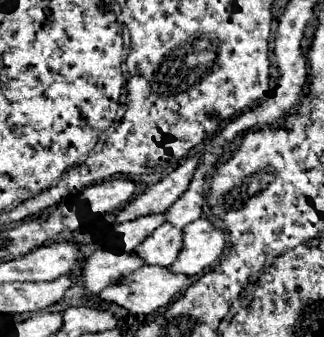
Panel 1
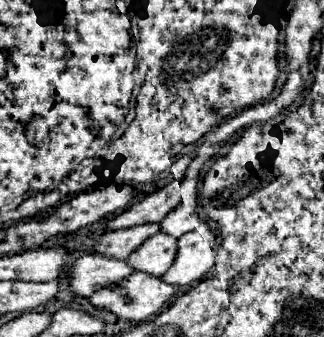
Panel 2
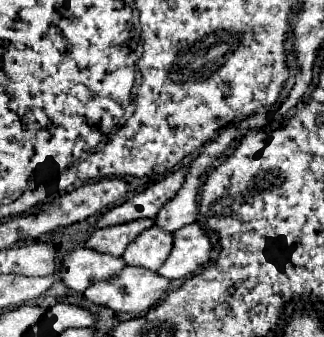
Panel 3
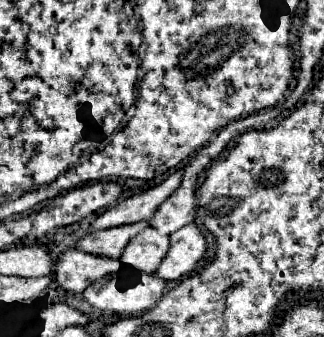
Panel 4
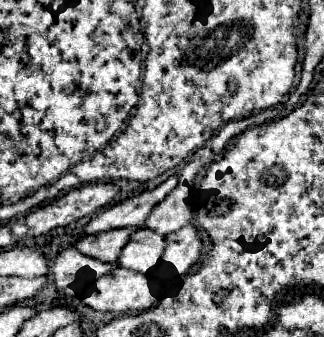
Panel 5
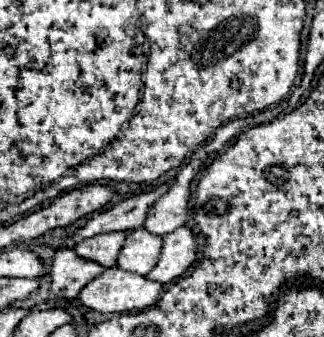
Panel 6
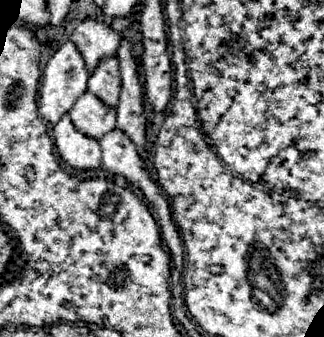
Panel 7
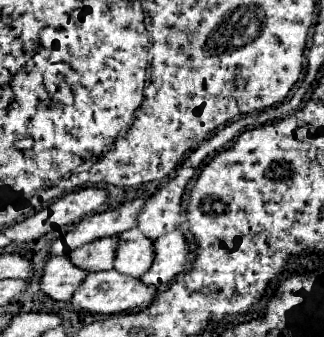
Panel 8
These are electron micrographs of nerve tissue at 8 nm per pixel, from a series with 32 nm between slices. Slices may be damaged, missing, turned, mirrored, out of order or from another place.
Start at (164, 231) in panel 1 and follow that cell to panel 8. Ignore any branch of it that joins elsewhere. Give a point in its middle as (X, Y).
(135, 253)

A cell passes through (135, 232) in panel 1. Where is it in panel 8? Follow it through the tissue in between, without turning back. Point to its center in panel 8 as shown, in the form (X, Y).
(99, 256)

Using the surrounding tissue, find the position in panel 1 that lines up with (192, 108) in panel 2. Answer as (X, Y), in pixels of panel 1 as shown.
(190, 113)

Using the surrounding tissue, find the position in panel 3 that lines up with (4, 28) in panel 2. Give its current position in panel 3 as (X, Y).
(2, 21)

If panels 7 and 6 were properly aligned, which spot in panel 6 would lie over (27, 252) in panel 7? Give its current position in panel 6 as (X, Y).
(287, 267)

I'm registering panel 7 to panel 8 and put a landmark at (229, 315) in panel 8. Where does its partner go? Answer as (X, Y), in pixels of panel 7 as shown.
(1, 181)

